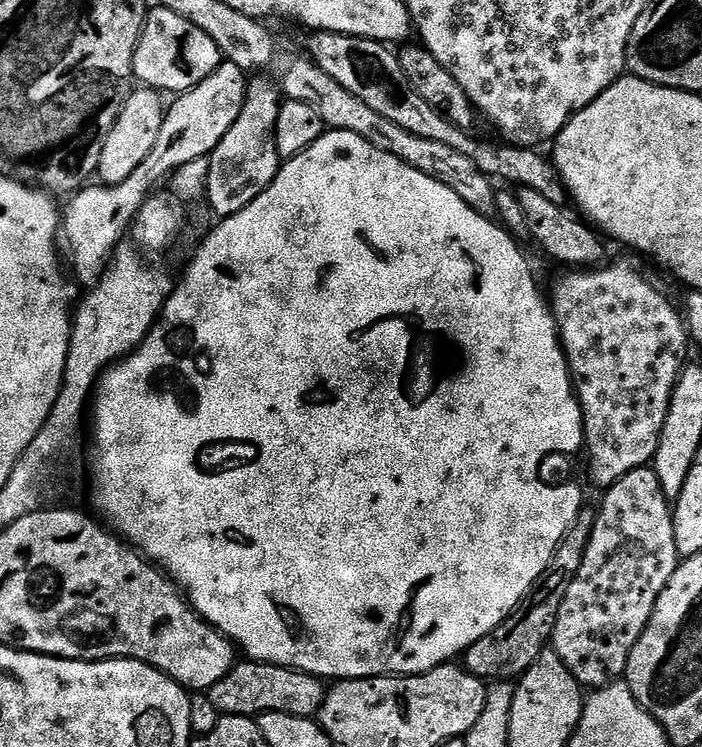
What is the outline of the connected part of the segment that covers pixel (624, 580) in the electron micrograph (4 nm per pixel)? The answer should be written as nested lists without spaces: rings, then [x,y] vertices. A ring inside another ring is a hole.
[[[651,466],[630,470],[630,474],[626,474],[617,484],[607,489],[603,496],[604,501],[601,502],[600,508],[598,507],[596,512],[594,530],[590,536],[590,542],[586,546],[586,554],[582,558],[582,566],[578,566],[578,574],[574,578],[574,582],[570,582],[570,590],[566,590],[566,598],[558,610],[558,618],[556,619],[556,625],[552,631],[552,639],[550,641],[551,651],[556,652],[558,658],[562,658],[562,662],[566,662],[566,670],[570,670],[570,674],[574,674],[577,682],[588,690],[605,688],[606,685],[619,681],[623,677],[628,665],[628,659],[630,658],[630,650],[634,650],[638,638],[642,638],[642,630],[646,630],[646,626],[654,614],[654,606],[658,602],[658,594],[662,594],[662,590],[666,590],[666,582],[670,582],[674,570],[682,559],[678,554],[678,546],[674,542],[673,505],[666,498],[666,494],[662,494],[662,482],[658,482],[658,474]]]

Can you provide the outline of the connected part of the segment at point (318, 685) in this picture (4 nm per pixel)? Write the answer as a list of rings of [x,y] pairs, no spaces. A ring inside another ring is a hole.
[[[245,659],[238,662],[207,695],[218,706],[221,716],[261,716],[263,712],[281,712],[295,716],[315,717],[324,704],[326,684],[319,676],[299,672],[297,668],[283,668],[277,664],[262,664]]]

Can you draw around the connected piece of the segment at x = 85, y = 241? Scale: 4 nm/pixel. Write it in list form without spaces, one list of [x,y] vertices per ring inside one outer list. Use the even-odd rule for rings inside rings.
[[[224,60],[198,86],[188,92],[179,93],[176,100],[167,105],[162,130],[158,134],[158,142],[154,142],[154,150],[146,154],[142,166],[126,178],[121,184],[89,183],[71,197],[62,214],[62,234],[68,238],[68,246],[72,250],[72,264],[76,267],[75,279],[81,280],[85,286],[97,284],[107,270],[112,255],[120,247],[124,236],[129,235],[134,221],[139,217],[140,209],[145,201],[153,195],[152,187],[159,180],[167,181],[177,168],[190,162],[198,162],[212,155],[212,151],[226,138],[226,130],[238,122],[238,114],[242,114],[242,106],[246,102],[246,94],[250,80],[234,62]]]

